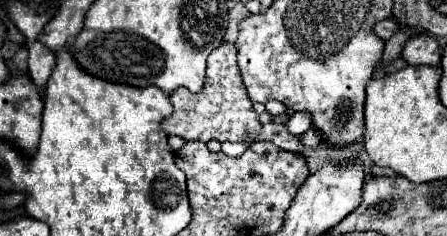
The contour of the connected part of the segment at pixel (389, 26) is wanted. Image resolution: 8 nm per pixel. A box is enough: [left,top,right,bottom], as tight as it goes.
[373,18,397,40]

